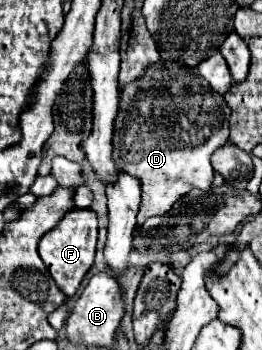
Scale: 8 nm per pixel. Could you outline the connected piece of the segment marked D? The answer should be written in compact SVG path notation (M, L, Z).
M176 61L150 63L146 73L122 87L114 121L112 159L118 171L130 173L142 185L140 221L164 215L194 187L206 191L212 185L212 153L228 141L230 109L196 67Z

